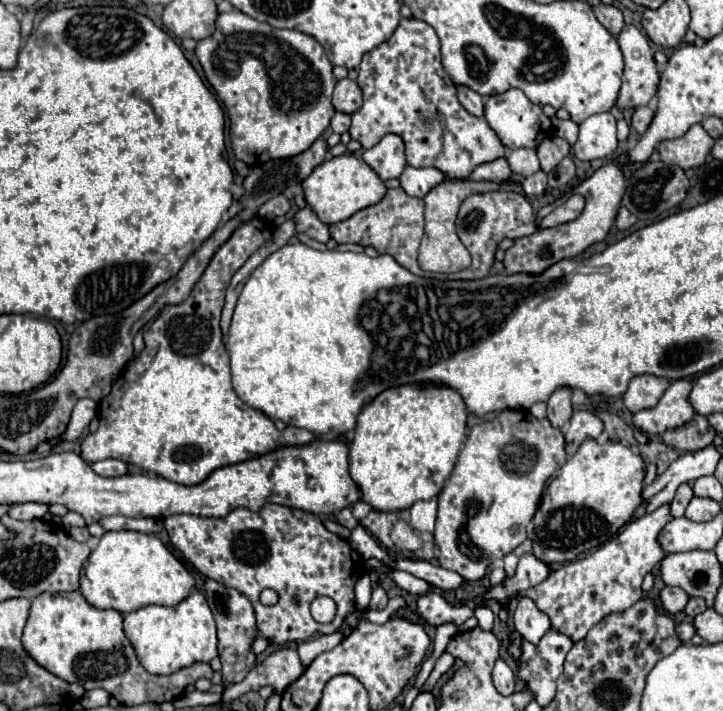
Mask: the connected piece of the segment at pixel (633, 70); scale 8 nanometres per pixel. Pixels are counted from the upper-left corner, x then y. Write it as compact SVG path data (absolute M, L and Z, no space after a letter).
M626 25L616 37L624 55L624 75L622 87L616 99L616 107L634 109L646 105L658 89L658 71L654 63L654 53L648 39L634 25Z

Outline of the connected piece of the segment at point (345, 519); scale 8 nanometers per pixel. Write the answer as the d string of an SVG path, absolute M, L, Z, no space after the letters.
M344 507L344 509L340 509L340 511L336 513L336 521L338 521L340 525L348 527L348 529L354 529L356 523L358 523L358 521L352 517L352 511L350 511L348 507Z

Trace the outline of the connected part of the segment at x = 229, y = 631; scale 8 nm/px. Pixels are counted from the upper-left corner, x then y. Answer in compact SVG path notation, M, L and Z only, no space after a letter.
M206 579L204 583L204 595L208 599L208 605L214 613L216 627L218 627L218 655L222 661L222 685L234 685L240 683L250 669L254 667L256 655L250 651L252 641L256 639L256 619L254 619L254 609L252 603L236 589L224 587L218 581Z

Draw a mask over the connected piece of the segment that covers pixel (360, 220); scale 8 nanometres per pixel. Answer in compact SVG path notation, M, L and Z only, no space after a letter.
M402 187L388 189L380 203L360 209L352 217L330 225L330 235L334 235L336 243L370 245L378 253L392 255L410 273L420 275L420 277L428 277L428 273L422 271L416 261L418 245L420 245L420 237L422 237L422 199L406 195L406 191Z

